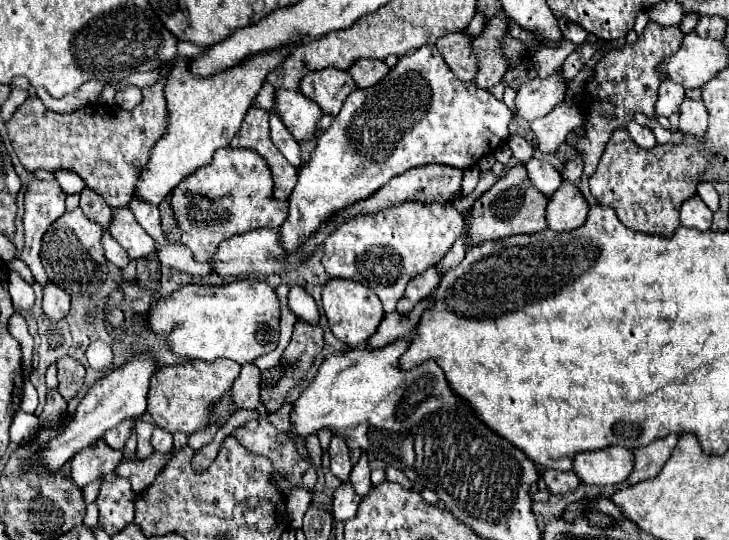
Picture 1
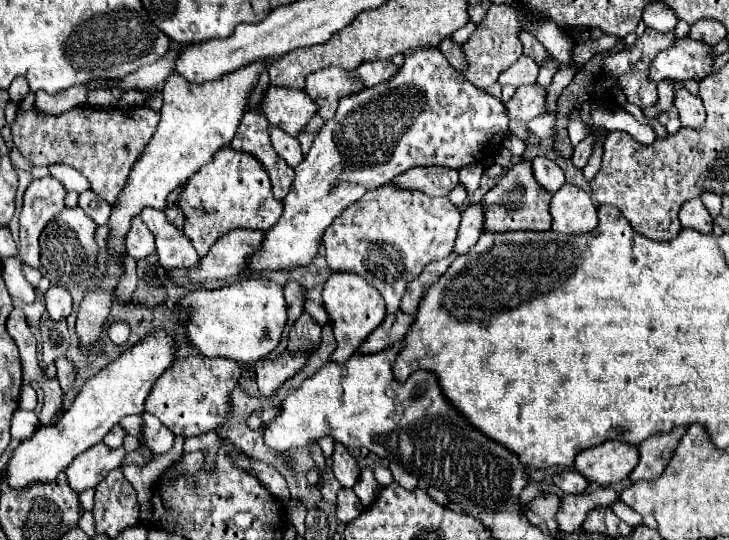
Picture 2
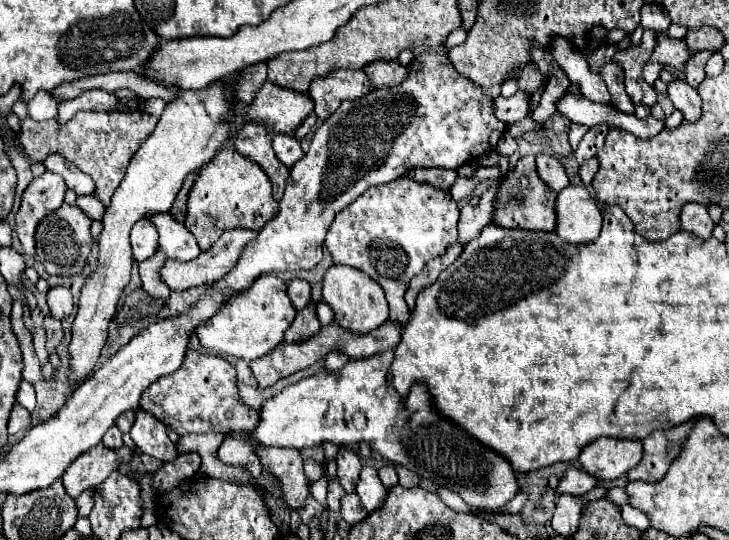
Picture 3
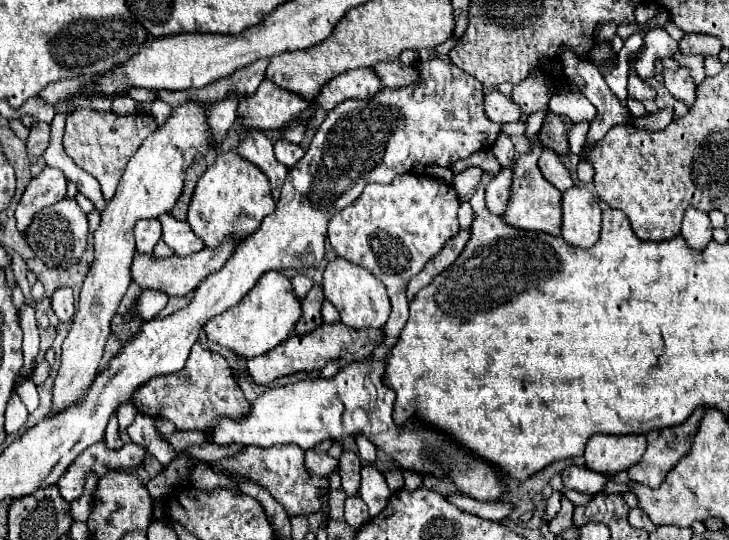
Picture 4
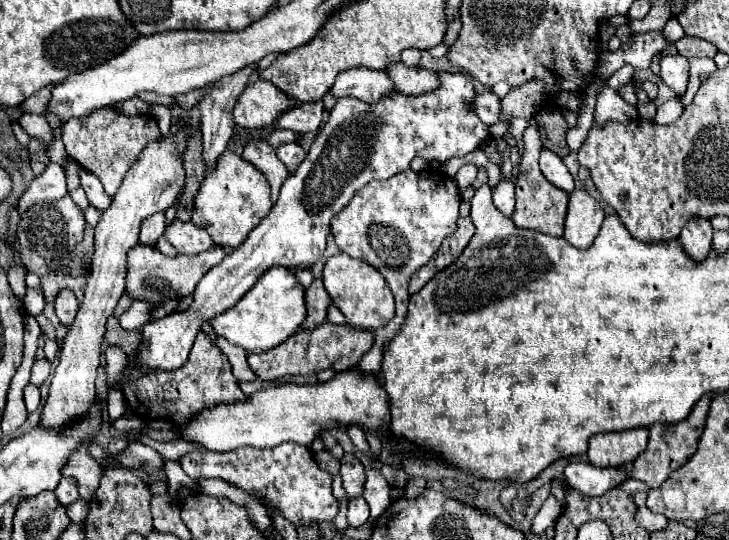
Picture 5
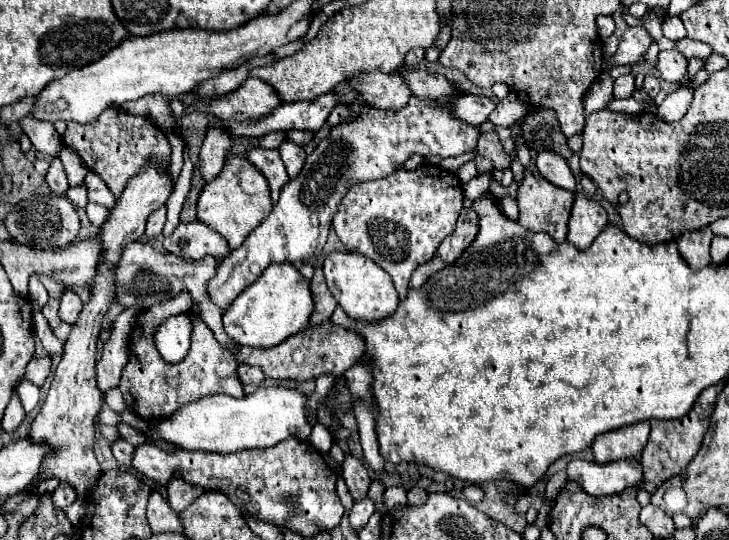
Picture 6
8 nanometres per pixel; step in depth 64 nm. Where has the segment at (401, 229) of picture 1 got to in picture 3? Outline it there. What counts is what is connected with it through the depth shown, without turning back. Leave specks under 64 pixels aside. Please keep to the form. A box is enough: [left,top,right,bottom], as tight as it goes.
[326,176,458,324]

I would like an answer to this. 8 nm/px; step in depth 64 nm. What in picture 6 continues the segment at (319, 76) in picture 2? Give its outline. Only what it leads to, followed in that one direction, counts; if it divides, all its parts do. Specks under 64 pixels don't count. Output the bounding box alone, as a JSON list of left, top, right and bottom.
[352,70,412,110]

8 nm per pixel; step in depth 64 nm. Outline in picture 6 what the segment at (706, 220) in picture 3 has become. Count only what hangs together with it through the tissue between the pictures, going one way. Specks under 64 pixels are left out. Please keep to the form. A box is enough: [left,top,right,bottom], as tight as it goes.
[678,226,712,270]

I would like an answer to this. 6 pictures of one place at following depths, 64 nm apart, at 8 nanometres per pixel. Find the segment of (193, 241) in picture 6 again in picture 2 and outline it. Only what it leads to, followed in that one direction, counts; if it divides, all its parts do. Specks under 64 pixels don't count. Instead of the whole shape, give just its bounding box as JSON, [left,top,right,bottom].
[140,208,198,270]

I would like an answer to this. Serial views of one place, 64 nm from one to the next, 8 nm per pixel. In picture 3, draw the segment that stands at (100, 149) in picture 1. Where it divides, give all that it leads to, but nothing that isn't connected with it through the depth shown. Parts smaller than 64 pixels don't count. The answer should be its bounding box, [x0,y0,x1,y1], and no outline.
[18,112,158,206]

